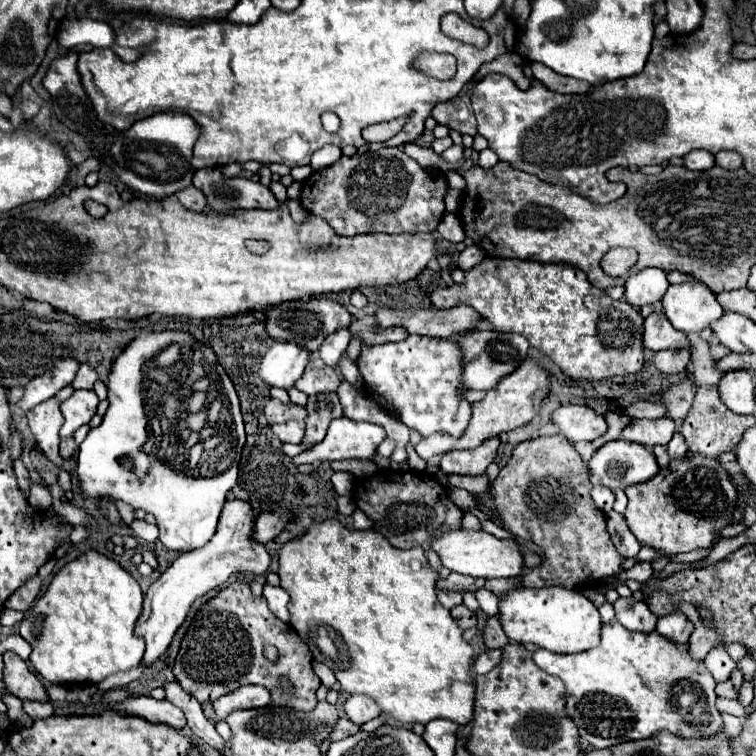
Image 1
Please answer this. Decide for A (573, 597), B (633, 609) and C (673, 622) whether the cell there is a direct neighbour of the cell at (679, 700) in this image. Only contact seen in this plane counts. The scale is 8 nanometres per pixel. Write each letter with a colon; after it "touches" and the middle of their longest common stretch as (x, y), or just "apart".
A: touches (575, 652)
B: touches (630, 629)
C: touches (669, 639)

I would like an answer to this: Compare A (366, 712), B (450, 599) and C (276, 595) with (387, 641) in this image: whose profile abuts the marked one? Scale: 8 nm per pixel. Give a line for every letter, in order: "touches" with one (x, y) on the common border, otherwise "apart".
A: touches (371, 699)
B: touches (439, 601)
C: touches (289, 602)

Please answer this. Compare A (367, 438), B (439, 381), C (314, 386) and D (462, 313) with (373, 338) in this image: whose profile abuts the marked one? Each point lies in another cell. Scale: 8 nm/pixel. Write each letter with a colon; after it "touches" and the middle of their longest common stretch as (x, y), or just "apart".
A: apart
B: touches (386, 343)
C: apart
D: touches (389, 327)

